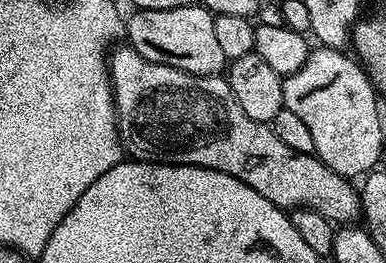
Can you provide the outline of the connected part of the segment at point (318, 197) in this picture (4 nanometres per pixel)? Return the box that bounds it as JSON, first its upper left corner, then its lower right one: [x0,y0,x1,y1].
[109,47,361,223]

